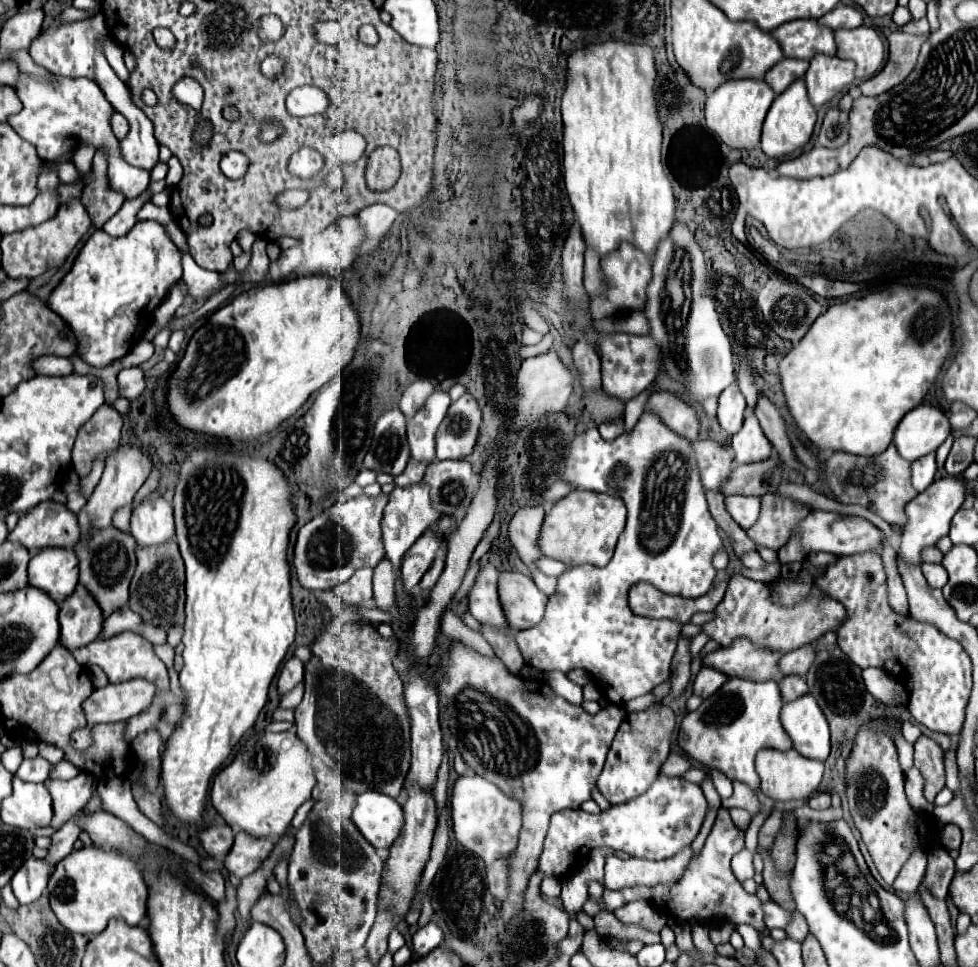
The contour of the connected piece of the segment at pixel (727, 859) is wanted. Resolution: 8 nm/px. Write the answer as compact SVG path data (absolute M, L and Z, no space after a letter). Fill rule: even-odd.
M719 809L717 819L715 819L711 832L709 833L703 851L697 859L691 859L685 875L681 877L679 883L675 885L657 885L657 887L647 887L647 889L639 889L639 887L627 887L627 889L619 889L619 891L603 891L603 907L605 911L613 913L617 907L635 901L637 897L655 901L655 905L663 907L667 913L677 915L681 919L723 919L723 921L731 921L735 925L739 923L749 923L753 925L757 931L765 929L763 923L763 909L761 909L761 899L757 895L751 895L743 889L743 885L735 879L733 871L731 870L731 857L735 853L739 853L743 849L743 837L745 833L739 831L735 827L735 823L729 817L727 809ZM725 881L725 885L723 885ZM645 891L645 893L641 893Z

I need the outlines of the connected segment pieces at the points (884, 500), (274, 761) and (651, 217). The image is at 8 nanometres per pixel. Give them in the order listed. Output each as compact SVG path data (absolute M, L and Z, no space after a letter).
M891 443L887 451L875 455L875 457L861 457L861 455L847 455L843 451L835 451L827 463L825 463L827 483L841 503L857 503L867 507L869 511L877 513L891 525L903 527L907 523L905 505L917 495L917 491L911 487L911 463L905 461L895 445Z
M263 731L251 739L251 747L235 755L213 779L211 803L229 827L239 827L251 837L283 837L295 811L311 799L315 771L307 747L293 731Z
M613 39L599 45L587 45L567 57L561 97L565 187L585 241L597 249L601 257L615 251L621 241L629 241L643 253L655 255L657 243L667 237L675 221L673 189L661 165L663 125L655 99L655 79L657 67L653 47L645 43Z

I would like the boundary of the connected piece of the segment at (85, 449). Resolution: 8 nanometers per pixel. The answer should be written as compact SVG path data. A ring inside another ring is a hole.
M99 407L95 415L79 429L75 447L73 447L73 469L79 477L89 475L91 463L101 453L111 453L121 439L123 417L113 407Z

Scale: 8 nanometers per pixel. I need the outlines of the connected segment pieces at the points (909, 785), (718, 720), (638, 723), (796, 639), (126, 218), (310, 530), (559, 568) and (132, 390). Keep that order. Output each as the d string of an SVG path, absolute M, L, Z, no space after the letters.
M911 767L911 771L909 771L909 781L905 777L905 793L907 793L913 809L925 811L925 805L923 805L923 775L915 767Z
M733 677L717 693L705 699L695 711L687 713L679 727L677 743L687 757L699 761L705 769L717 769L731 781L759 789L755 755L761 749L791 749L791 739L783 731L779 713L783 701L775 681L749 681Z
M657 703L643 711L627 713L613 739L605 767L597 781L597 789L611 805L627 803L639 797L643 791L647 791L647 787L651 787L651 783L659 775L661 765L669 755L673 729L675 729L675 713L671 711L669 705Z
M731 577L723 601L715 607L715 619L705 623L703 631L711 639L715 639L721 647L729 647L735 639L745 637L751 639L751 643L755 643L757 647L771 649L783 655L787 651L795 651L815 641L827 631L835 631L835 627L843 621L843 617L845 609L841 607L841 603L819 595L817 589L811 589L807 601L795 607L781 607L769 599L769 589L765 583L735 581L735 577Z
M151 189L143 191L143 195L139 199L127 199L123 203L123 207L119 209L119 213L115 213L105 225L103 225L103 231L107 231L109 235L125 235L131 231L131 227L137 223L137 213L139 209L151 199Z
M359 495L343 503L335 503L331 509L317 515L313 521L299 529L295 543L295 571L299 583L309 591L327 591L347 581L361 567L375 567L383 559L381 517L389 497Z
M543 557L539 563L539 571L543 571L545 575L553 575L553 577L559 577L565 569L567 569L567 565L563 565L561 561L549 559L549 557Z
M129 367L119 373L119 389L127 399L137 399L145 389L145 373L141 367Z

